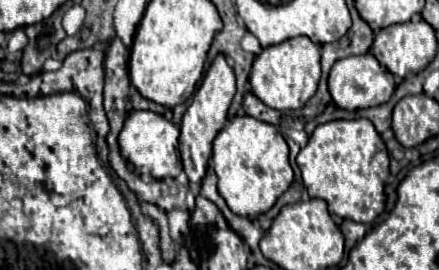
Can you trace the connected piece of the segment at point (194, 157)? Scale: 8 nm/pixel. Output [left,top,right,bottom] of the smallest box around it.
[180,53,236,183]

